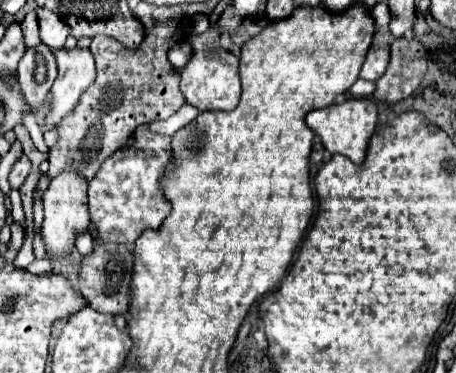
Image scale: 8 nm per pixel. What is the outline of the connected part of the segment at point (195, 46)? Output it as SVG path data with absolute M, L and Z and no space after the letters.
M216 28L206 30L204 34L194 34L190 40L192 58L182 68L180 90L188 104L206 110L232 110L240 100L240 78L238 78L238 58L220 48L220 32Z

